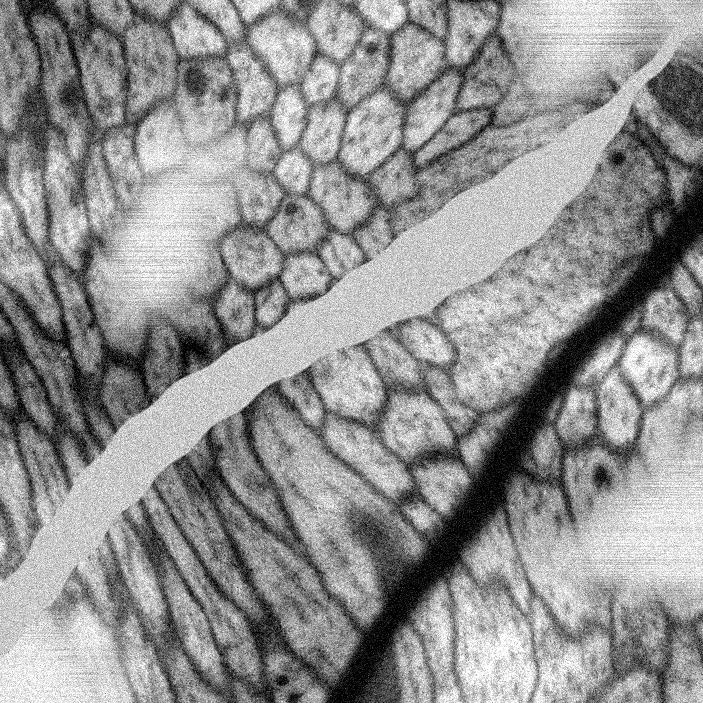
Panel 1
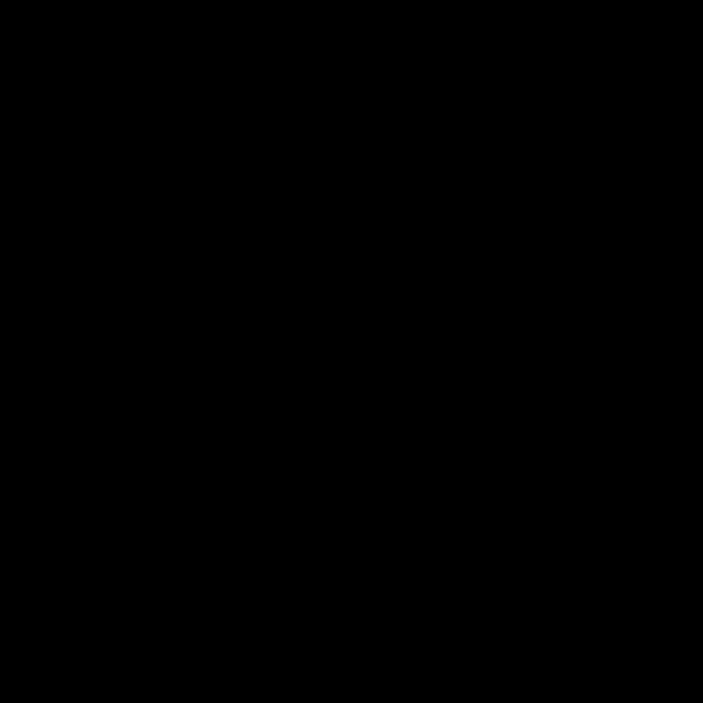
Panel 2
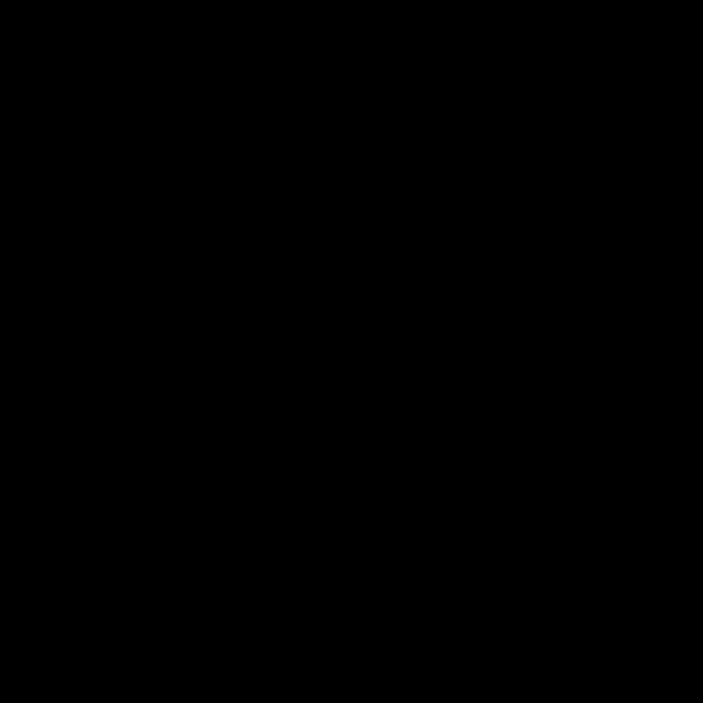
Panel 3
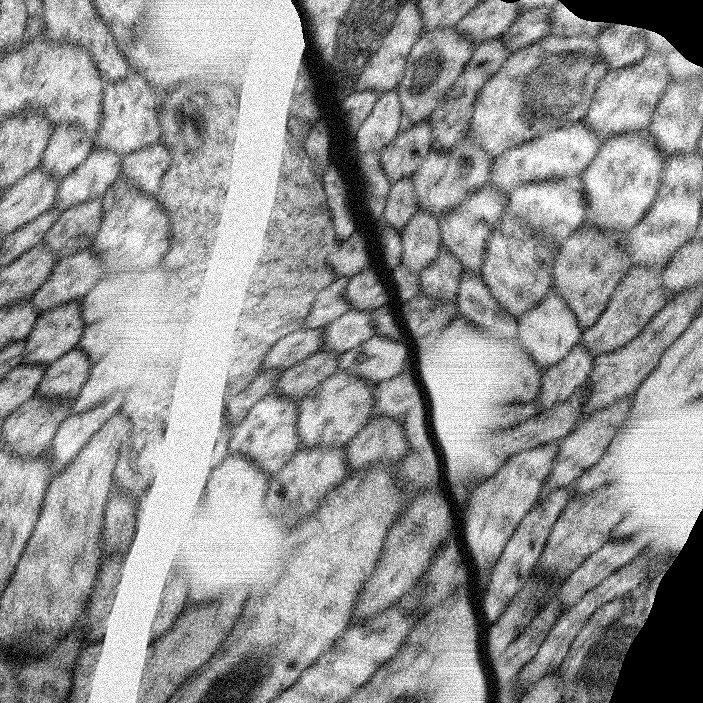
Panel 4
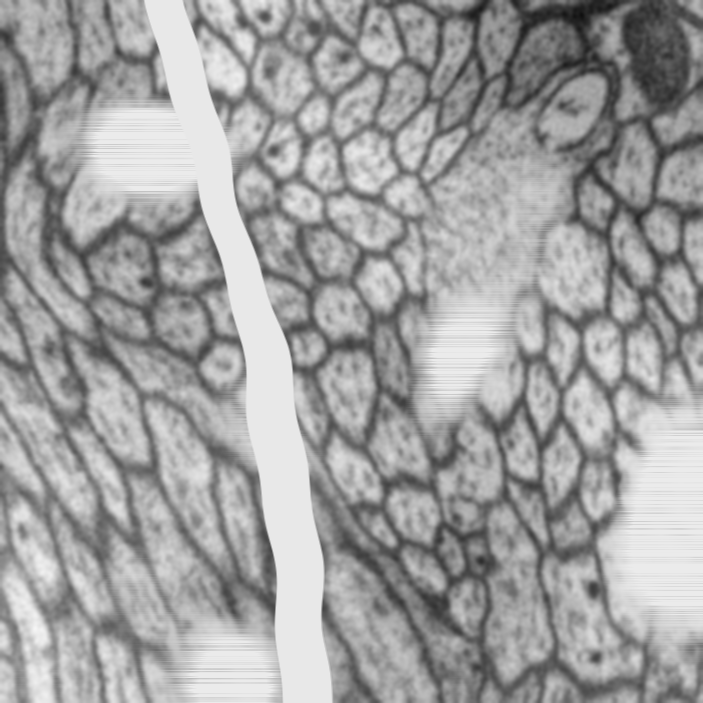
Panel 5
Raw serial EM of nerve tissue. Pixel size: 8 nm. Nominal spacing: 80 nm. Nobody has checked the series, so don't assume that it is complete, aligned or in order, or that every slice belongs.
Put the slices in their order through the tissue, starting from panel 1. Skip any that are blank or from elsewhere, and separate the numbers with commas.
1, 4, 5

